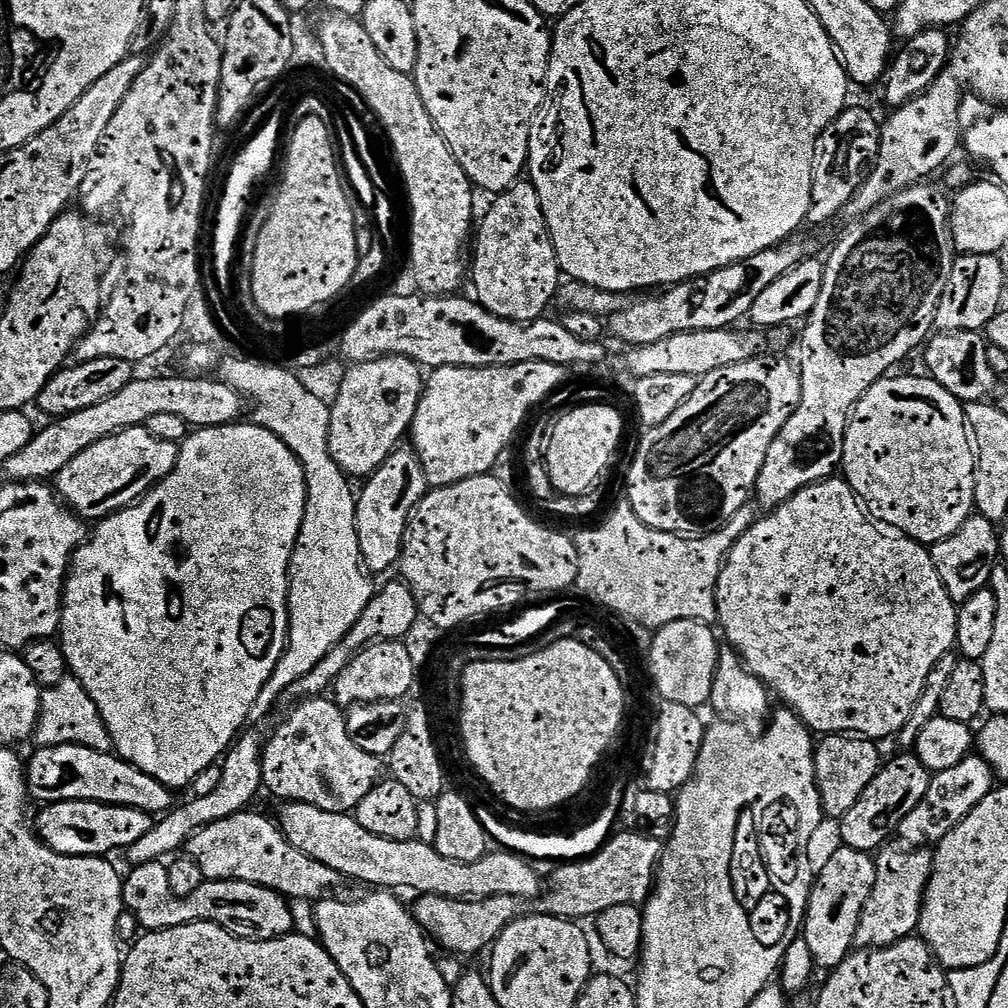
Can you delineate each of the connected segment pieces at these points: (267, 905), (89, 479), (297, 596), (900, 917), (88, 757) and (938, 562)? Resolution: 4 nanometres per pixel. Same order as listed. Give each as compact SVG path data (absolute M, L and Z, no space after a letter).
M163 863L137 864L131 871L129 876L123 877L124 907L136 919L141 929L157 932L163 928L187 924L217 924L218 927L226 929L227 932L234 932L237 936L258 940L277 940L293 931L289 899L286 896L279 896L274 890L266 890L262 886L237 880L205 880L202 886L198 886L198 890L194 890L194 894L186 898L178 898L174 890L170 890L168 869Z
M144 426L127 428L110 438L102 438L102 442L94 442L94 446L90 446L90 450L82 450L82 454L74 458L74 462L66 462L66 466L62 466L62 470L54 478L54 491L81 520L99 522L136 503L141 496L164 481L176 468L179 454L177 441L163 440L160 434Z
M322 450L314 456L312 466L304 472L308 487L306 510L288 567L288 645L284 647L284 657L266 682L262 694L258 694L258 702L250 706L248 724L252 726L260 726L256 724L267 718L276 699L280 695L283 697L298 678L310 674L310 670L314 670L314 666L318 666L318 662L322 662L322 658L344 640L374 595L374 587L368 581L369 573L360 559L357 493L354 488L352 492L353 481L332 456L324 460Z
M884 848L880 856L875 857L876 877L874 890L870 890L870 898L866 898L866 906L862 906L862 918L858 930L854 934L854 945L857 949L885 948L899 940L913 935L920 926L920 911L924 905L924 891L932 873L932 852L916 848L913 852L903 852L900 848Z
M81 744L37 747L35 751L36 753L26 760L28 794L33 801L57 804L85 800L114 806L130 806L153 814L167 814L177 807L177 793L173 789L158 782L158 778L150 778L150 774L138 770L112 752L99 752Z
M973 514L957 534L944 539L941 543L931 545L929 549L931 561L938 570L938 576L957 606L964 604L967 598L989 585L992 571L999 559L999 551L999 533L993 521L977 514Z

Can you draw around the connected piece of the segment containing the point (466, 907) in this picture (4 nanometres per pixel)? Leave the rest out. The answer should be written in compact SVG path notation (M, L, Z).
M421 895L414 904L416 923L424 929L433 941L436 940L448 954L459 954L461 957L472 956L475 952L491 949L502 930L512 920L522 915L521 897L487 896L485 900L451 900L445 896Z

